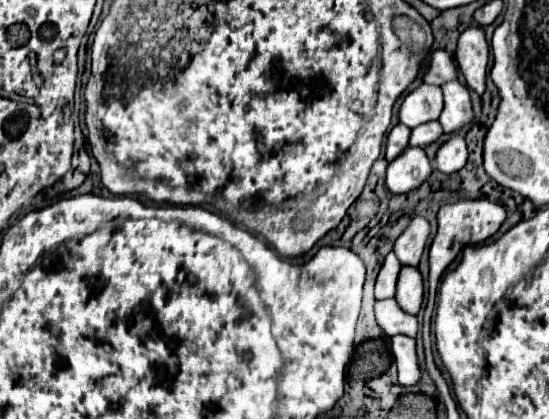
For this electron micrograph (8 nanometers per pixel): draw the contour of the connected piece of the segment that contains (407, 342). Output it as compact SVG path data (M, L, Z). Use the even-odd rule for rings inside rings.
M392 336L390 338L390 352L394 356L398 368L398 380L402 386L414 386L420 380L418 360L416 360L416 344L414 338L408 336Z

